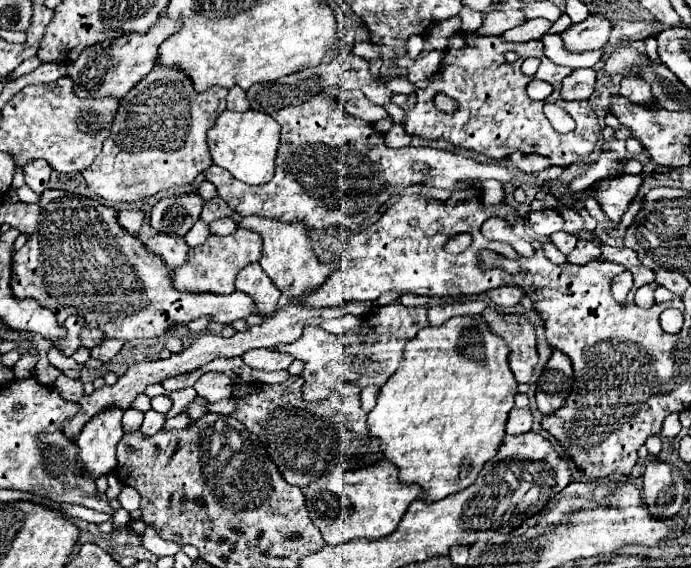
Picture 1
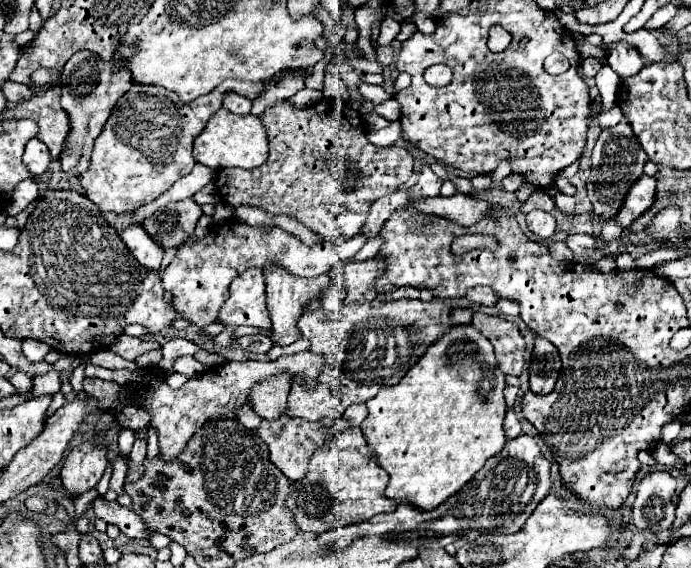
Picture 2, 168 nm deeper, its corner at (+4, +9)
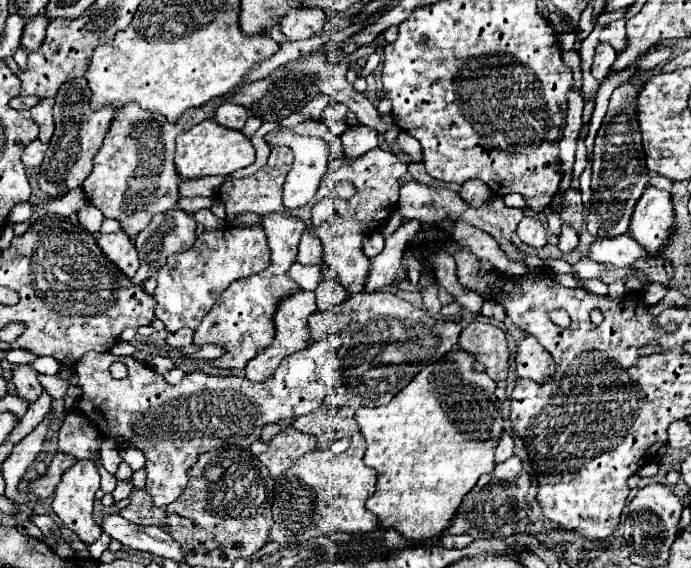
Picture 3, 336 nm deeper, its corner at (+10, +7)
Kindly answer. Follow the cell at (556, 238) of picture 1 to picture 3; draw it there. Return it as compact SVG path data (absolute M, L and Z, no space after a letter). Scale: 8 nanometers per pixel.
M621 235L611 239L597 239L589 247L589 259L597 263L611 263L617 267L631 267L639 259L651 259L651 255L633 237Z

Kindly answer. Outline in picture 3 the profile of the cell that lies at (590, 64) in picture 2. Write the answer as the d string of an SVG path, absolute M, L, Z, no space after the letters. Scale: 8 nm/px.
M609 43L597 45L597 53L595 53L595 61L593 61L593 77L597 81L603 81L609 75L609 69L611 69L615 57L617 57L617 53Z

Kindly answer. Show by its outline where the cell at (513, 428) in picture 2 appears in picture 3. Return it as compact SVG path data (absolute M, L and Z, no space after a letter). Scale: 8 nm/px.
M503 433L503 437L499 439L499 445L495 449L495 463L503 463L511 455L513 455L513 439L507 433Z

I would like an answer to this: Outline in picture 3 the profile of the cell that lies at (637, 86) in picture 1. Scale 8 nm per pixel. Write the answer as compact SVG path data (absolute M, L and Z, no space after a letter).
M625 19L605 25L601 31L601 41L609 41L617 53L623 51L625 49Z

